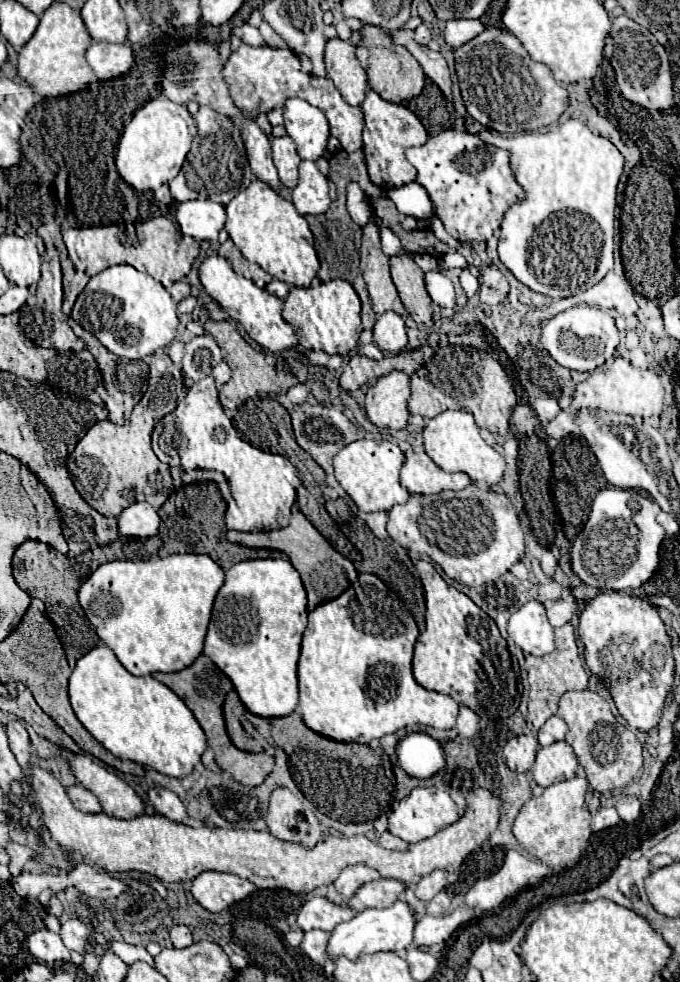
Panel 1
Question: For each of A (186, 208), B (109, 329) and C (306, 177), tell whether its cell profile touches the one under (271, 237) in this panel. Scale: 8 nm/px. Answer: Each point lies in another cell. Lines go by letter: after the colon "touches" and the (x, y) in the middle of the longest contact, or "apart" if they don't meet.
A: touches (226, 216)
B: apart
C: touches (295, 209)

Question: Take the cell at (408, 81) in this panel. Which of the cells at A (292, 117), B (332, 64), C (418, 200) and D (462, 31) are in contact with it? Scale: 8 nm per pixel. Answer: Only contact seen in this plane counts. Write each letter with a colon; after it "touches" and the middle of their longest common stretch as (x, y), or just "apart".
A: apart
B: touches (366, 78)
C: apart
D: apart

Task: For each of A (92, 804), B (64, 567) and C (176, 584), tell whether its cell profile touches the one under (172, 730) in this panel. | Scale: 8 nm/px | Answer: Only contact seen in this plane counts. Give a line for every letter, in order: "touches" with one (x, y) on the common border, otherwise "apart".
A: apart
B: touches (84, 654)
C: touches (121, 662)

